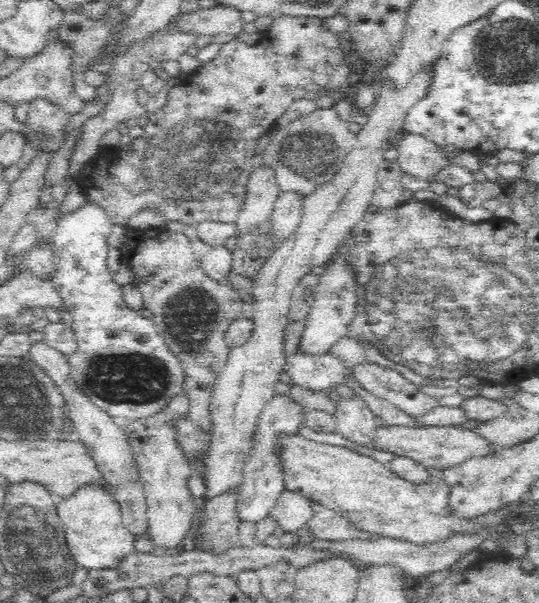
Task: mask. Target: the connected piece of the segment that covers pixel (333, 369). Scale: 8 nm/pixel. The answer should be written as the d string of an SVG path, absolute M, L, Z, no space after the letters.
M296 350L287 354L284 366L285 377L310 390L330 391L334 386L352 377L348 364L329 352L305 352Z

